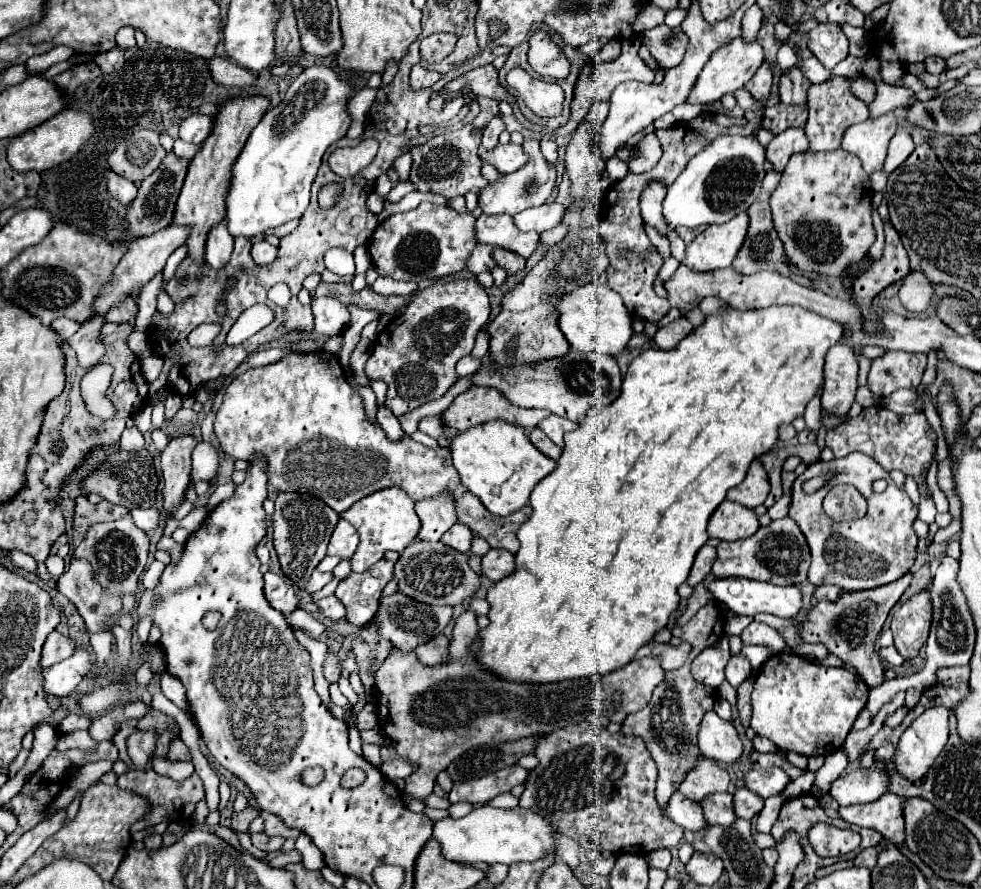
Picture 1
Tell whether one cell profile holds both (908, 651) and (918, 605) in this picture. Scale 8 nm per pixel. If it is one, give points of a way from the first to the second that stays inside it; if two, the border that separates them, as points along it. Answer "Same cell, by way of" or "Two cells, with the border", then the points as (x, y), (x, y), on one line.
Same cell, by way of (915, 628)

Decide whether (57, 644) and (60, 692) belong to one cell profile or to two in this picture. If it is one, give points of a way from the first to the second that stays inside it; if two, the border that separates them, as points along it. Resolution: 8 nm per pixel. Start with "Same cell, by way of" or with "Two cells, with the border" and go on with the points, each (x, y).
Two cells, with the border (43, 668), (54, 666), (56, 663), (59, 663), (64, 659), (70, 658), (75, 653), (76, 650)

